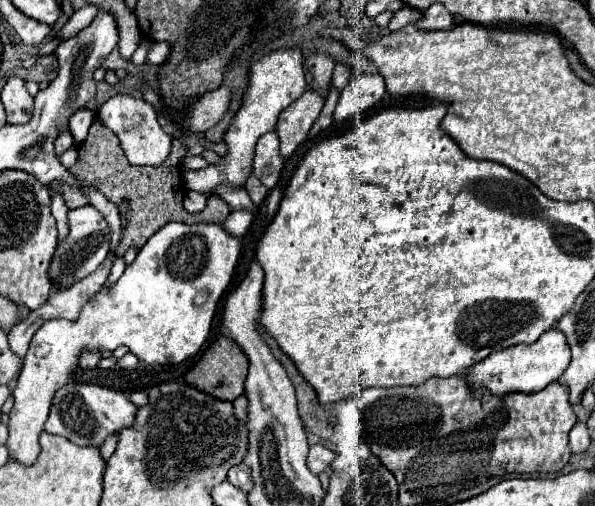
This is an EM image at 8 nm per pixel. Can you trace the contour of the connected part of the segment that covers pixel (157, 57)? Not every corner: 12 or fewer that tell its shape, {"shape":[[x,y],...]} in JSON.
{"shape":[[149,42],[145,64],[159,66],[169,56],[167,42]]}

